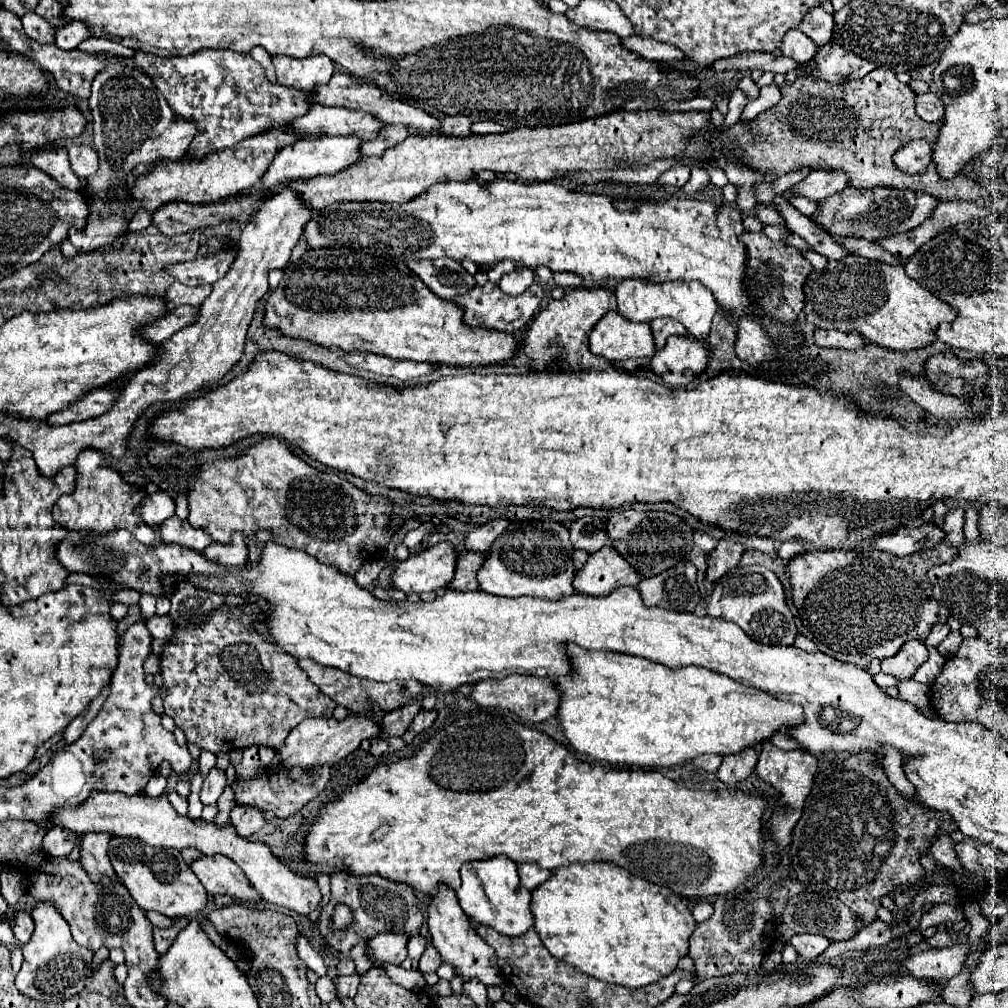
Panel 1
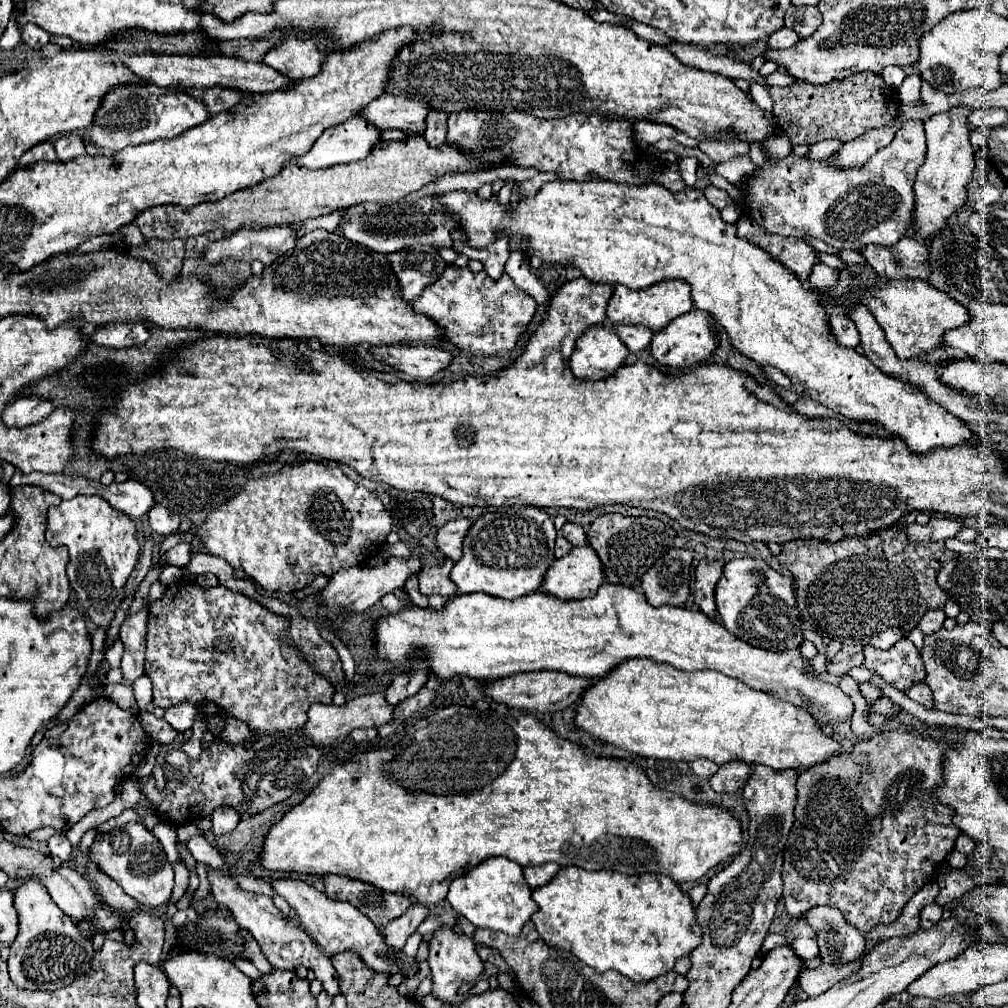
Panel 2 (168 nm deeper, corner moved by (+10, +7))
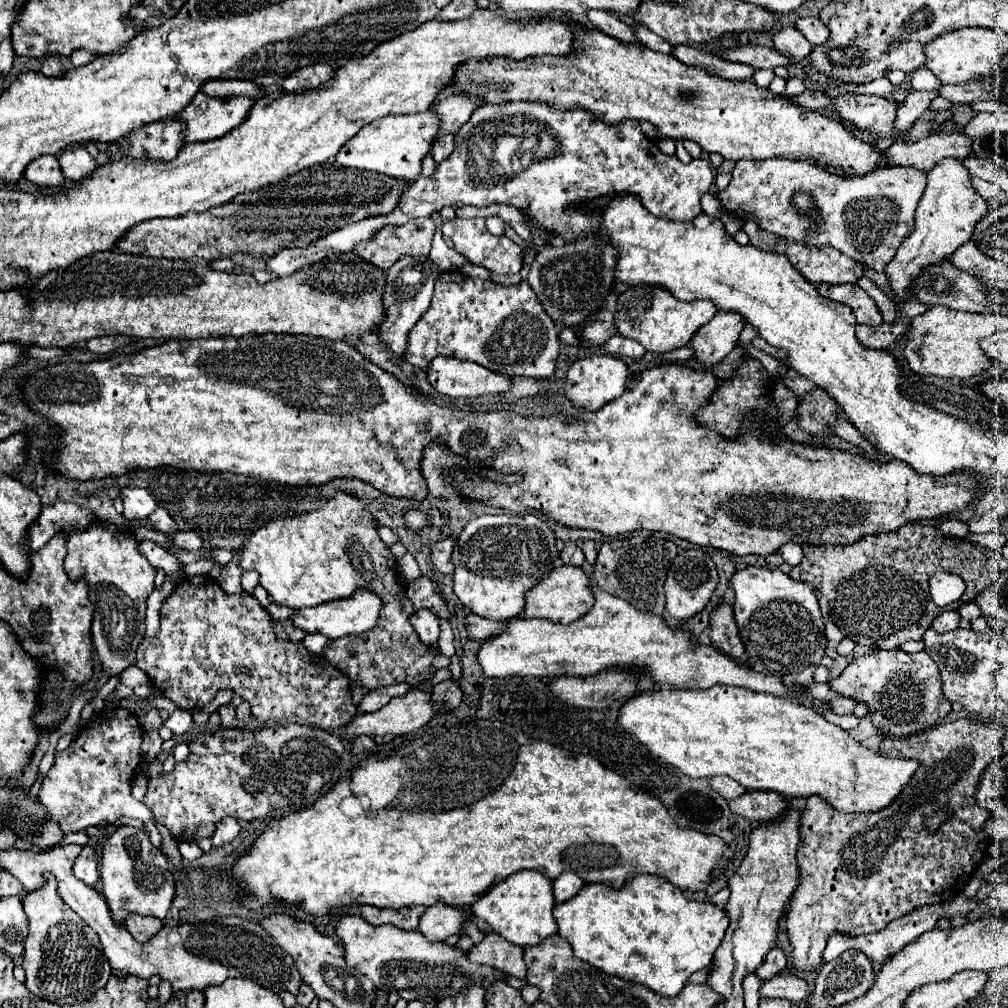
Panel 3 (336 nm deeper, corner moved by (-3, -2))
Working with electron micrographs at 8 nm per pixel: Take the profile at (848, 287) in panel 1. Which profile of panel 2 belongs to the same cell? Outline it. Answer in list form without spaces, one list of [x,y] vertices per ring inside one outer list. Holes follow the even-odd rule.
[[[851,264],[839,272],[839,284],[831,288],[831,292],[817,292],[823,304],[849,308],[851,304],[865,304],[879,326],[885,332],[885,340],[891,344],[895,354],[901,360],[919,358],[921,354],[933,352],[945,344],[943,336],[959,326],[971,322],[971,314],[965,306],[949,298],[945,292],[939,292],[935,286],[923,280],[895,280],[895,282],[879,282],[875,270],[867,266]]]

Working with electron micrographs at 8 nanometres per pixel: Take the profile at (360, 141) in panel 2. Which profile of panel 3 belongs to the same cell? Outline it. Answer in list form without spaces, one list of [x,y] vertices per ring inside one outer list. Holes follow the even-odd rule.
[[[432,111],[414,113],[414,115],[396,115],[396,117],[382,117],[364,125],[356,137],[352,137],[336,155],[336,163],[342,167],[356,167],[366,171],[384,173],[396,179],[414,181],[422,167],[420,161],[428,153],[432,139],[438,133],[438,119]]]

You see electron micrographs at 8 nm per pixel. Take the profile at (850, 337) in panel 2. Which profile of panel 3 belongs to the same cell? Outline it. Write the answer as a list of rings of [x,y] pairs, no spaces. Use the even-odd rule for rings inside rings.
[[[894,321],[892,325],[880,325],[880,327],[868,327],[868,325],[856,325],[856,337],[858,341],[868,347],[868,349],[886,349],[890,345],[894,345],[894,341],[902,335],[906,335],[908,327],[900,321]]]

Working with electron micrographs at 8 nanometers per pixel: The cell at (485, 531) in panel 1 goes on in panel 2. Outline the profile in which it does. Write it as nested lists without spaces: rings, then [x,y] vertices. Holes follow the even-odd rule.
[[[455,518],[455,520],[447,522],[445,526],[441,526],[437,530],[437,534],[435,534],[435,546],[443,552],[445,558],[451,558],[455,562],[459,560],[463,538],[465,538],[469,526],[471,526],[469,518]]]

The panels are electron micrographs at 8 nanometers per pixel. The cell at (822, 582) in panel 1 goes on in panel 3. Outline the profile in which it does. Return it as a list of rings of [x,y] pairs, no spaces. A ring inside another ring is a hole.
[[[926,521],[908,523],[892,533],[868,535],[852,545],[802,545],[802,551],[804,557],[796,567],[792,567],[790,575],[820,591],[820,595],[828,599],[828,605],[832,609],[830,617],[840,627],[840,631],[856,645],[864,645],[870,649],[900,649],[900,645],[906,641],[920,641],[938,615],[942,615],[946,609],[956,611],[960,605],[974,601],[974,597],[982,589],[994,583],[994,577],[998,573],[990,565],[990,551],[974,547],[968,539],[944,537],[936,527],[926,525]],[[940,571],[954,573],[966,583],[964,595],[948,607],[934,605],[928,591],[930,577]]]

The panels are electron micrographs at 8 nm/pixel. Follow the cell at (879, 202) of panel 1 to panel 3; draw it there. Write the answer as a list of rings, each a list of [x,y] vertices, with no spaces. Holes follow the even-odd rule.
[[[764,159],[764,161],[738,161],[732,171],[732,181],[724,191],[716,191],[722,207],[736,213],[744,221],[754,221],[762,229],[784,237],[786,241],[796,241],[808,247],[830,245],[850,259],[864,263],[874,271],[884,271],[892,261],[900,243],[914,229],[914,211],[926,189],[928,171],[918,167],[878,167],[866,175],[836,175],[830,173],[824,165],[814,165],[808,161],[788,161],[788,159]],[[802,191],[812,197],[818,217],[814,219],[808,213],[800,213],[792,205],[792,197]]]

